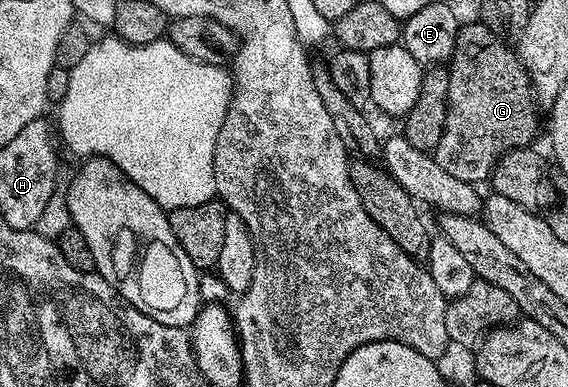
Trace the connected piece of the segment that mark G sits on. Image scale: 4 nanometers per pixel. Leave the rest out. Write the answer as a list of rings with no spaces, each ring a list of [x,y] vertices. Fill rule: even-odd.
[[[462,23],[457,30],[453,59],[448,61],[449,89],[447,90],[447,122],[443,138],[431,155],[451,174],[463,182],[477,186],[480,180],[488,181],[493,175],[497,159],[513,148],[523,148],[534,143],[537,136],[537,112],[539,105],[533,94],[533,83],[521,57],[497,33],[476,28],[473,24]]]

